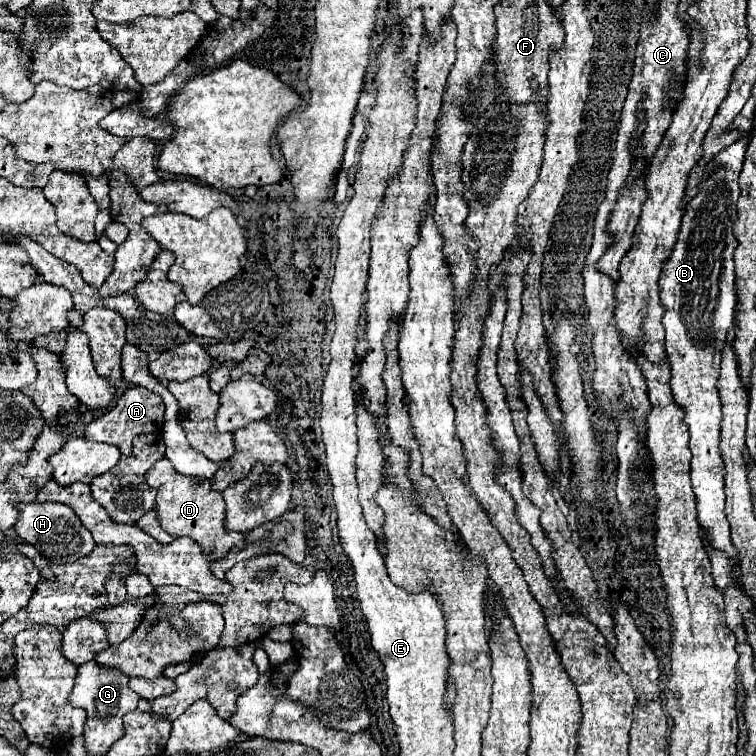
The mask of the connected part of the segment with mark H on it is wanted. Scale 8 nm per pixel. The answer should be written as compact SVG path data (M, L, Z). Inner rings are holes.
M58 502L22 504L20 518L14 524L14 530L24 542L38 548L38 552L54 564L72 564L74 560L80 560L82 556L90 554L96 546L90 532L84 528L84 524L74 514L74 510L68 508L66 504L58 504Z

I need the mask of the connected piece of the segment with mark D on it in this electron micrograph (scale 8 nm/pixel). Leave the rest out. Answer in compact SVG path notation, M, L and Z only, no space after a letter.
M162 458L158 460L148 472L146 472L146 482L156 488L156 516L160 526L172 536L188 536L194 542L200 544L202 552L208 556L208 560L220 560L228 554L232 546L246 544L244 534L238 532L226 532L224 528L224 498L220 492L212 490L210 480L198 480L196 476L182 476L180 472L174 470L170 460Z

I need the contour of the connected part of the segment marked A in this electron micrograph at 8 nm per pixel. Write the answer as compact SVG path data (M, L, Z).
M132 386L128 388L114 404L114 408L106 410L102 416L98 416L96 420L92 420L86 428L84 428L84 438L86 440L94 440L94 442L106 442L106 444L114 444L122 454L130 454L132 452L132 440L138 434L146 434L146 432L160 432L162 430L162 416L164 416L164 404L162 398L148 392L142 386Z

